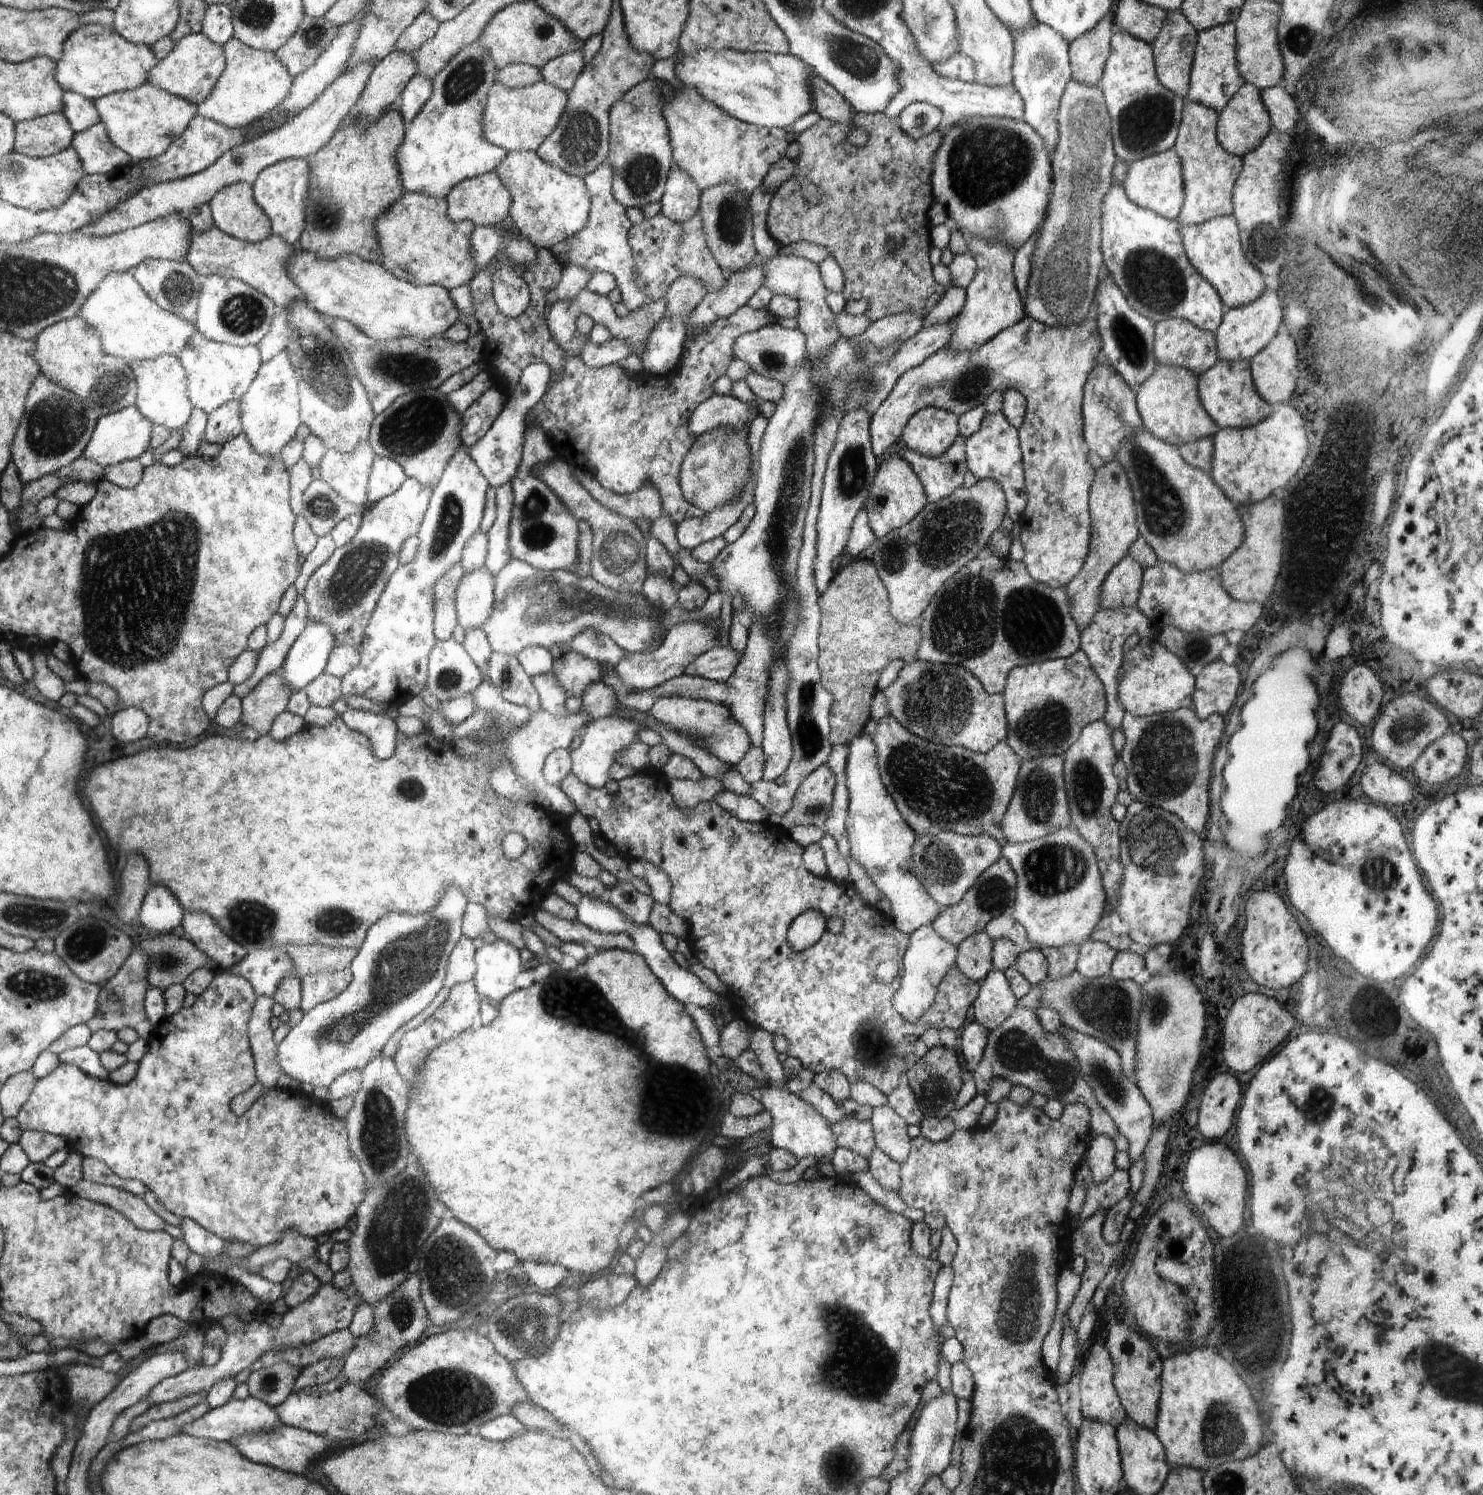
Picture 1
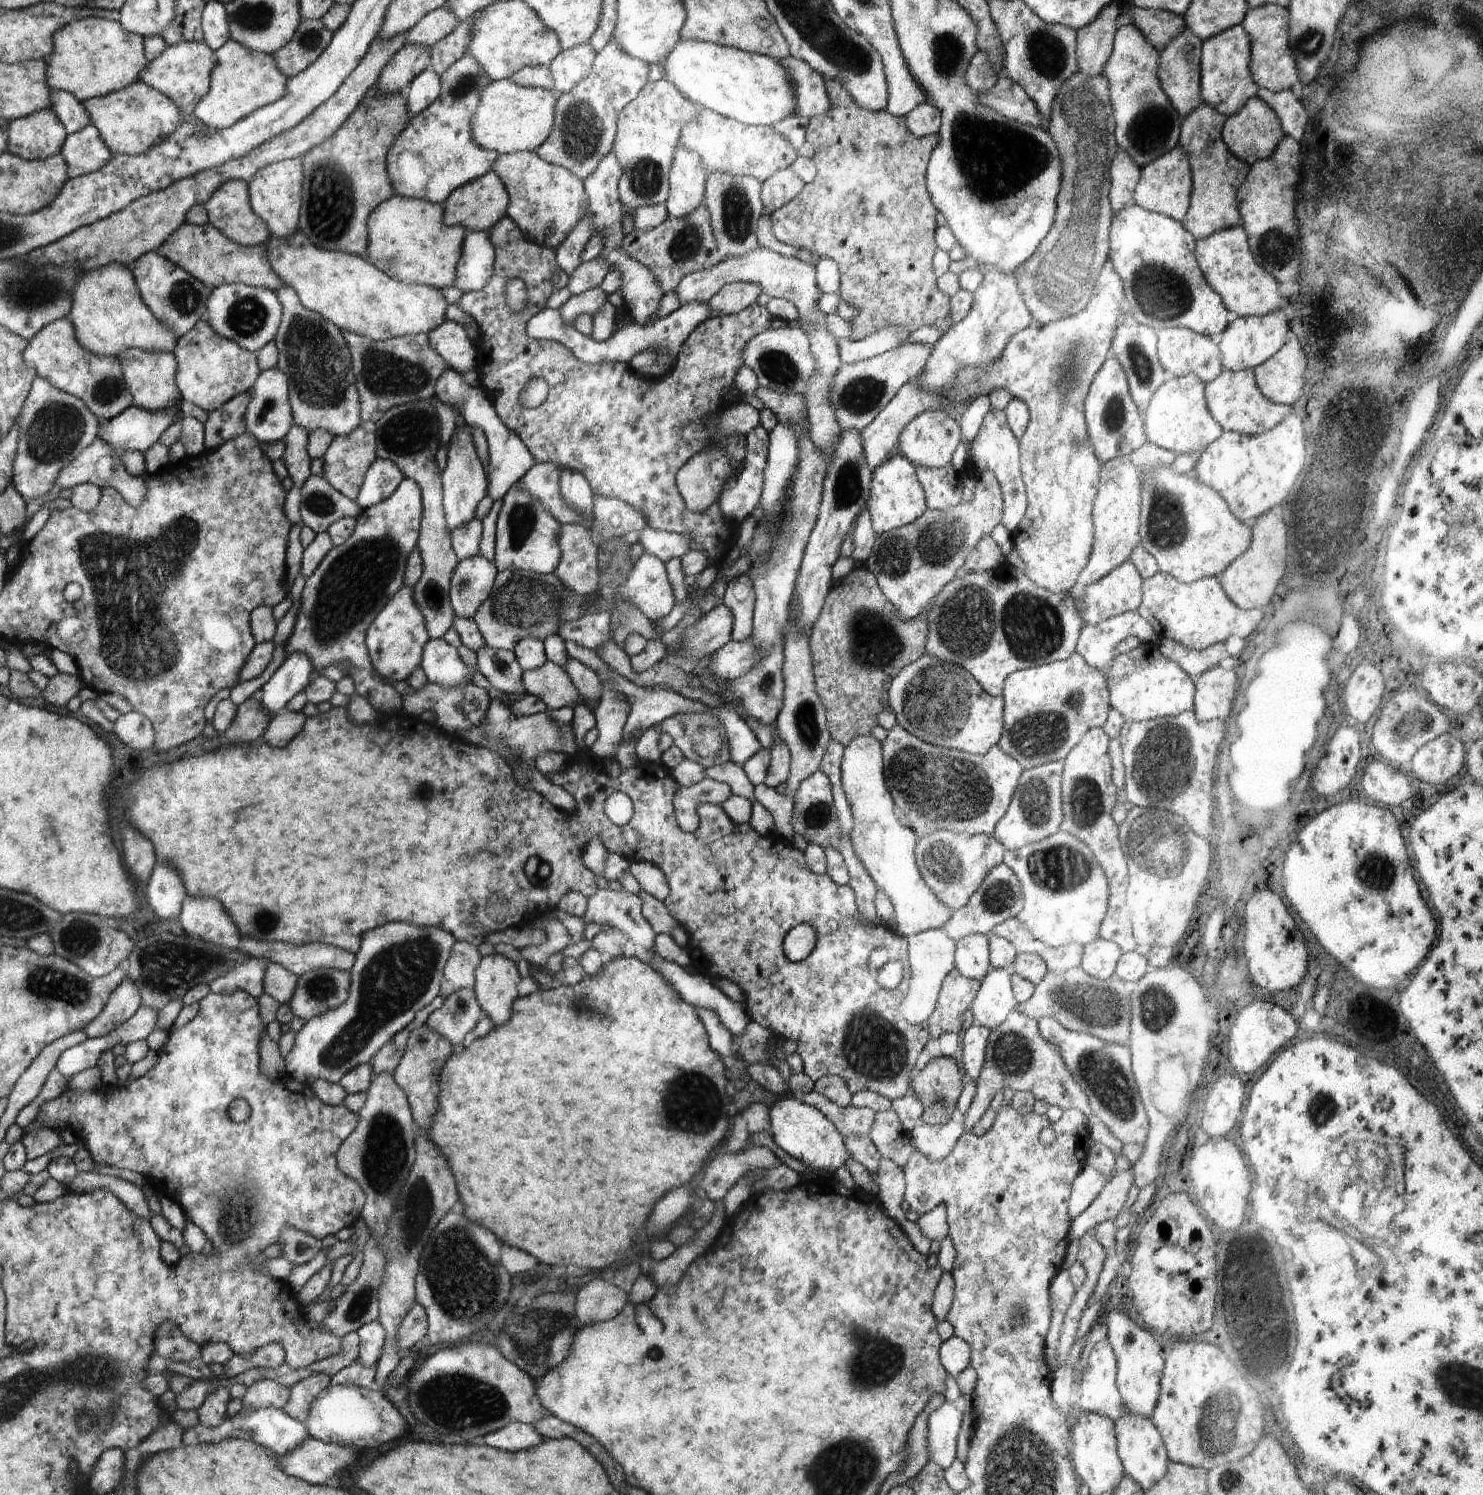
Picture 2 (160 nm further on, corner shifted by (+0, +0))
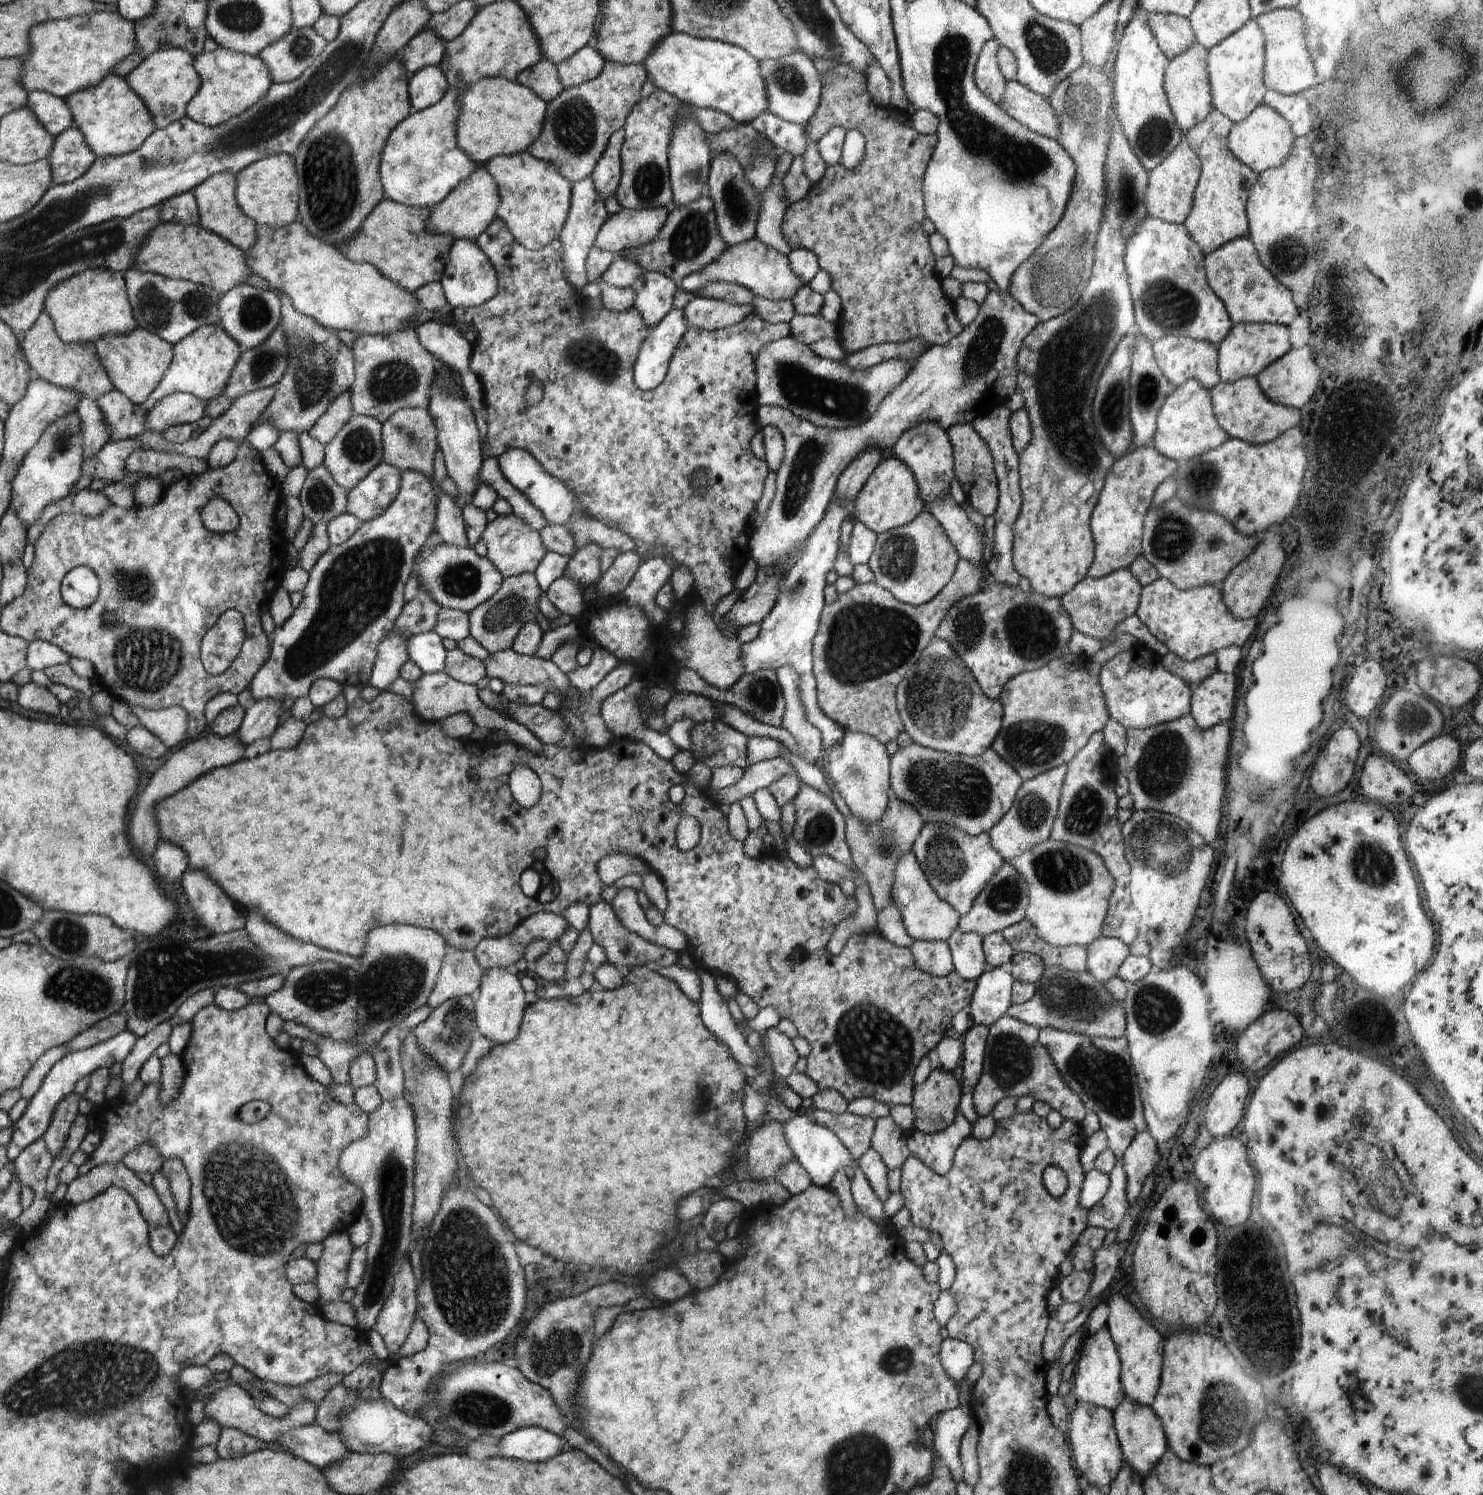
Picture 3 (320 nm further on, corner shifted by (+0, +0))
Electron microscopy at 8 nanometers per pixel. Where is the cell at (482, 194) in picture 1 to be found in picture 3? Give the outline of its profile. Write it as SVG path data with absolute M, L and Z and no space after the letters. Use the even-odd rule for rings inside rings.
M478 165L477 169L467 179L461 180L456 186L456 192L448 195L444 204L438 203L432 207L428 217L427 230L431 233L442 233L456 239L475 241L487 230L487 227L498 218L500 204L498 185L485 165Z

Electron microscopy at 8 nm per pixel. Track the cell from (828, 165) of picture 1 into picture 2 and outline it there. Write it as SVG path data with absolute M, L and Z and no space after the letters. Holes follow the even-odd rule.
M826 77L824 78L824 82L830 106L822 114L811 116L805 128L806 140L809 143L818 143L823 146L823 151L812 158L817 166L816 177L809 184L805 184L802 190L794 194L786 204L771 212L769 219L771 220L772 232L781 243L792 245L799 249L807 249L810 253L815 253L822 259L829 258L834 260L839 266L841 276L839 296L846 304L854 306L858 310L857 317L851 321L852 332L850 332L850 339L859 341L866 338L869 334L889 326L900 327L911 333L924 325L936 325L946 332L951 322L950 299L949 296L946 296L938 288L936 284L937 277L934 275L934 269L932 269L932 257L937 248L935 243L935 230L937 227L935 218L937 210L932 206L925 187L925 174L929 156L936 144L938 144L939 136L914 136L907 128L906 117L897 117L888 111L871 111L870 109L861 107L849 93L849 90L846 89L846 82L842 77Z

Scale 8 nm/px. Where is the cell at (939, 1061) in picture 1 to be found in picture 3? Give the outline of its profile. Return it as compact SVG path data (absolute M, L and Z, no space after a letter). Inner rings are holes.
M942 1068L931 1070L923 1084L915 1084L911 1104L915 1114L913 1129L933 1135L948 1128L956 1118L961 1085L952 1072Z

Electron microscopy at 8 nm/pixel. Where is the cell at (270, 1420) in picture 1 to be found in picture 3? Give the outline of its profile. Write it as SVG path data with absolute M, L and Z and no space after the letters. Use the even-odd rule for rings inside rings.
M316 1422L289 1430L278 1441L286 1452L316 1465L321 1470L340 1462L351 1453L343 1443L340 1433L327 1433Z

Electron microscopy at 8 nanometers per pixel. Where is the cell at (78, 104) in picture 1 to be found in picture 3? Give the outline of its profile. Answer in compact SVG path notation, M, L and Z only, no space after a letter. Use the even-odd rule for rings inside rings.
M32 91L27 96L27 107L39 117L43 127L53 137L74 126L71 109L63 98L52 96L46 91Z

